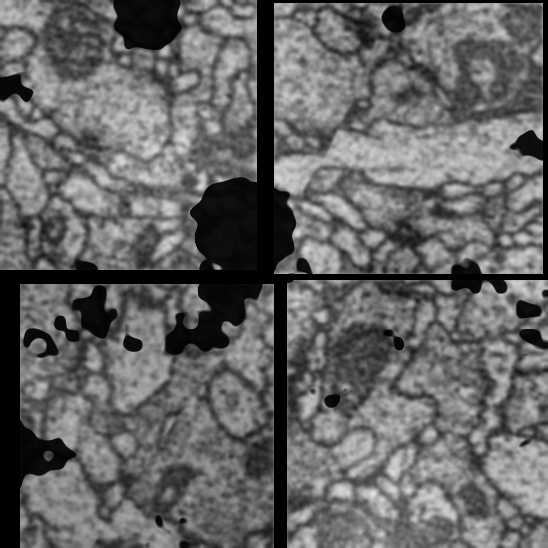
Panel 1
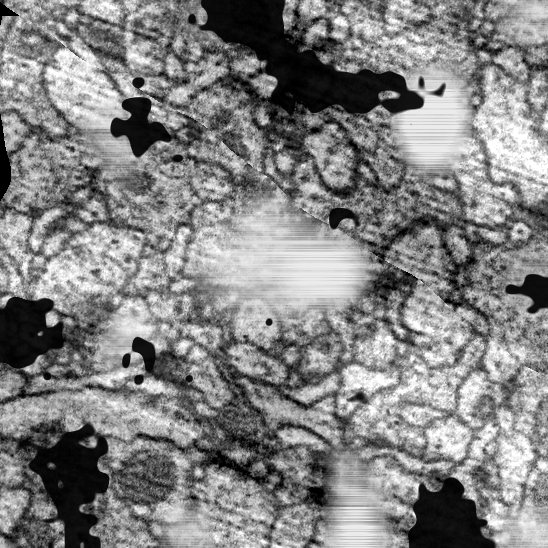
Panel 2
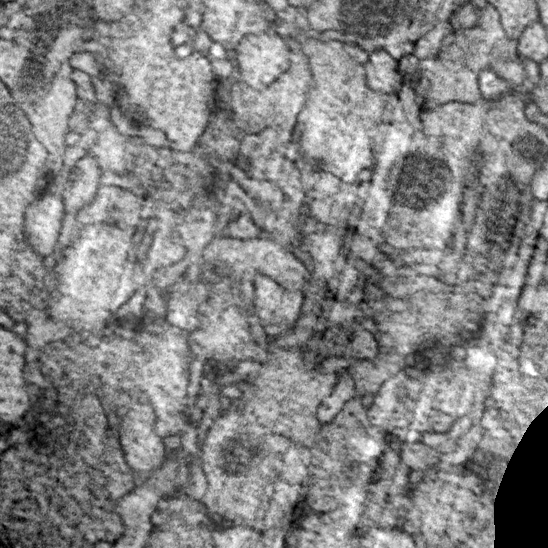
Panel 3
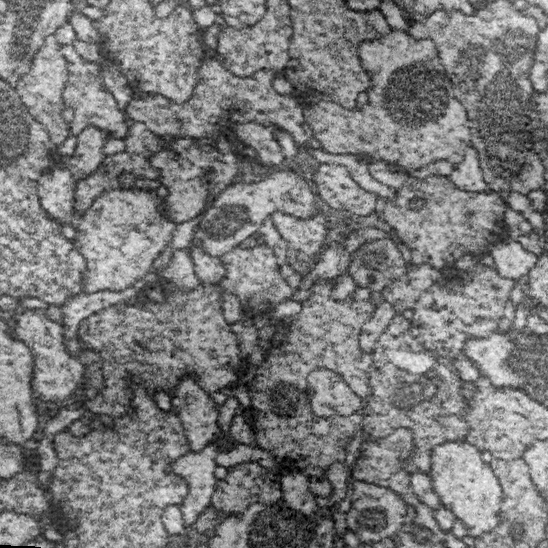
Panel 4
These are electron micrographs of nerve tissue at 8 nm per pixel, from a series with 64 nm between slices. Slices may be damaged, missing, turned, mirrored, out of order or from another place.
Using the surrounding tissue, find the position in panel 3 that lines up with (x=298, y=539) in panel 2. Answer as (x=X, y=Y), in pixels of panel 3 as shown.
(x=282, y=88)

